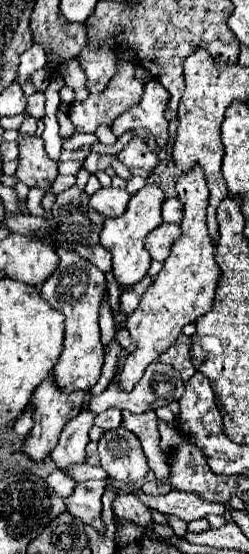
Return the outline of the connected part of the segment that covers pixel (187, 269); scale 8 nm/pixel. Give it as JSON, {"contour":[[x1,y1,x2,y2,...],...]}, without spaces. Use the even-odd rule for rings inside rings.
{"contour":[[193,165,183,173,175,185,179,201,185,205,185,215,181,221,183,235,173,243,169,257,163,263,163,269,155,277,149,291,143,295,139,307,127,317,127,329,137,343,137,351,127,357,119,385,123,389,133,389,133,385,143,377,143,371,153,363,161,353,165,353,181,335,181,329,187,323,193,323,197,317,211,311,215,301,215,291,221,279,221,267,215,261,215,243,207,231,207,181,201,165]]}

